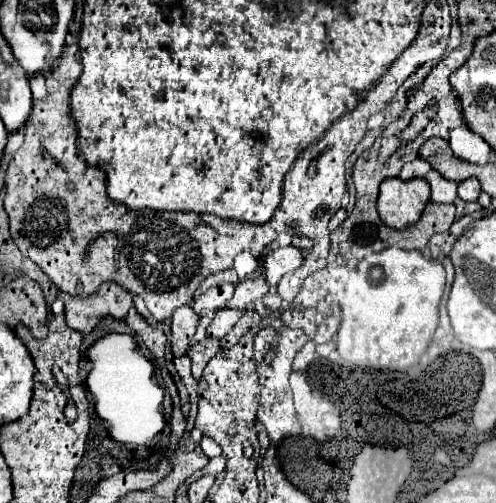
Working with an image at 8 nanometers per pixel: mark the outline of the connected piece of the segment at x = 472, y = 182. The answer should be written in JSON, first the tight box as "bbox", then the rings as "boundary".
{"bbox":[458,178,480,202],"boundary":[[[468,178],[468,180],[458,184],[458,196],[464,202],[476,202],[478,194],[480,194],[480,184],[478,184],[476,178]]]}

